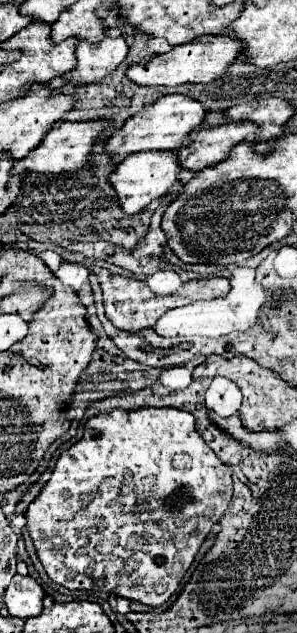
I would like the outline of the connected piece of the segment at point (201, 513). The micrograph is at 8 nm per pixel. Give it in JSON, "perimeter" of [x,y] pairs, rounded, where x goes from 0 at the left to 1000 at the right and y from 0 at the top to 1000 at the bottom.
{"perimeter":[[[478,645],[451,651],[418,648],[377,648],[370,654],[316,657],[290,667],[283,692],[263,695],[242,708],[209,714],[175,755],[135,777],[135,784],[94,799],[88,818],[94,818],[94,840],[114,853],[121,875],[155,900],[155,907],[202,926],[236,932],[310,932],[310,935],[377,935],[391,942],[458,948],[471,954],[532,961],[572,948],[572,942],[606,926],[620,907],[653,888],[653,878],[667,875],[680,856],[707,844],[714,831],[747,818],[768,796],[781,790],[781,739],[754,736],[727,717],[700,708],[700,701],[673,692],[673,686],[653,676],[653,657],[640,651],[599,648],[599,645]]]}

